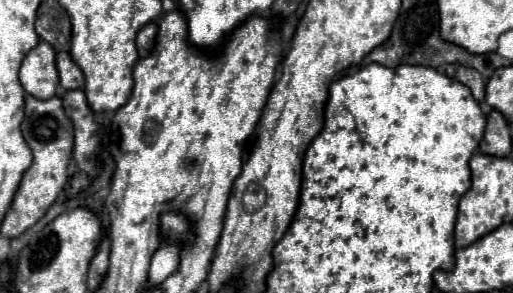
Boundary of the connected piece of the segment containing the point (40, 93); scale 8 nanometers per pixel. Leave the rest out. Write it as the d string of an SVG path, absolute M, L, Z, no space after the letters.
M39 42L21 62L19 70L21 86L27 94L41 100L53 98L57 94L59 76L55 68L55 50L47 42Z

